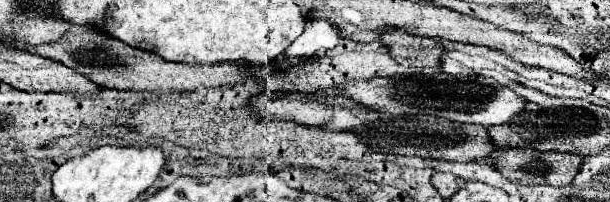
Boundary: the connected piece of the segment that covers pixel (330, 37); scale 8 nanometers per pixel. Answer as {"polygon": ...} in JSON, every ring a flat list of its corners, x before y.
{"polygon":[[324,19,306,21,304,33,288,47,286,55,290,57,314,57,324,55,328,49,334,49,340,43,340,31,336,25]]}

